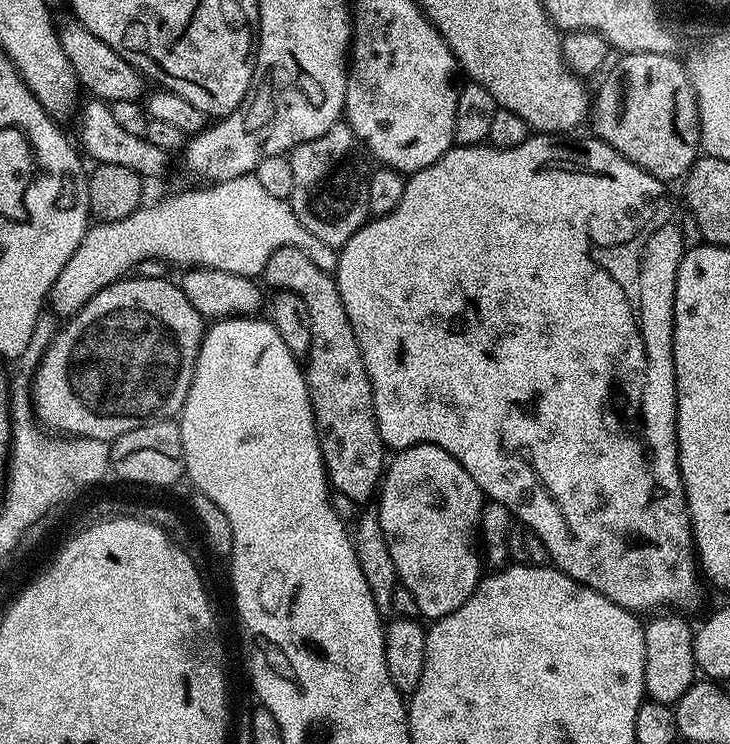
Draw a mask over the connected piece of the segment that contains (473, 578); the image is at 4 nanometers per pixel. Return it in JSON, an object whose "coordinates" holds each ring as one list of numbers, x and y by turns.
{"coordinates":[[415,444,399,449,396,456,387,461,386,471,378,489,378,511,386,542,390,546,390,558,394,558,399,583,418,602,420,616,425,621,441,620,446,614,454,614,470,594,479,586,482,579,480,564,482,552,478,547,480,513,486,503,480,487,466,474,466,470,442,446]]}

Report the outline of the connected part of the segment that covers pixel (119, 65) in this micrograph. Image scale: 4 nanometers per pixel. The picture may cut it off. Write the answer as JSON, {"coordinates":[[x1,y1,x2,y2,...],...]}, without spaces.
{"coordinates":[[69,18,64,25,59,25,58,31,62,50,66,50,66,58,70,58,77,85,83,91,85,88,89,97,112,105,127,100,139,101,145,95,146,80,140,69,126,62,126,58,122,58,109,44,102,42,102,38,98,38,85,24,75,18]]}

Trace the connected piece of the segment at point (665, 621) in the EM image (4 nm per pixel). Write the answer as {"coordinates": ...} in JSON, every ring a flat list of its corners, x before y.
{"coordinates":[[656,614,651,617,652,621,647,621,644,624,644,641,646,642,646,666,644,667,644,691,646,693,647,699,657,700,658,702,662,702,663,704,671,704,675,705,677,700,682,698,682,694,686,694,686,690,691,686,691,684,695,684,698,679,698,669,696,666,696,659,694,658,694,642,692,641,692,637,694,635,693,625,688,625,686,621,683,620,680,616,660,616,664,614]]}

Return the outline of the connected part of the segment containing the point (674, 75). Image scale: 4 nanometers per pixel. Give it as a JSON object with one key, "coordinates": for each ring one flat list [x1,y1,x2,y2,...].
{"coordinates":[[630,52,619,57,620,61,616,65,613,63,611,67,607,69,608,77,600,84,600,89,595,89,594,99,590,104,590,125,597,137,603,140,605,144,608,144,614,150,618,150,618,154,622,154,630,162,634,162,642,170,646,170,656,180,663,180,665,182,671,182,671,180,679,181,681,177,687,173,688,169,692,167,692,164,698,158,698,145,700,142,700,119,698,118,698,106,696,105,696,95,692,90,692,80,688,77,687,67,682,63,679,64,676,61,675,55,669,54,663,56,662,54,650,54,649,52]]}

